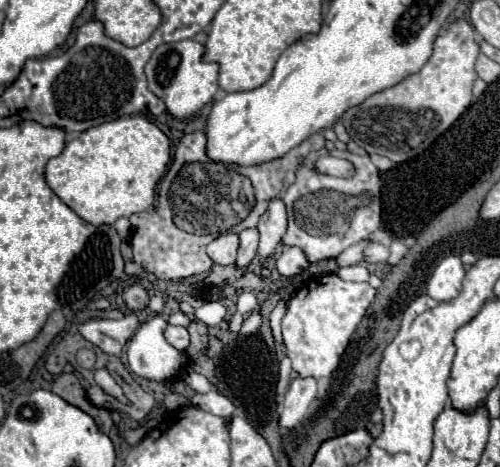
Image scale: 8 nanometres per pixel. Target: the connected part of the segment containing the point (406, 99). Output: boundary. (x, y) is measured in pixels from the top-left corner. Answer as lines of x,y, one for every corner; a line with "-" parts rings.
455,21
453,25
449,25
447,31
443,31
435,39
433,55
419,73
403,79
399,85
395,85
391,89
375,93
365,103
361,103
357,107
351,107
341,117
341,123
345,125
351,139
359,147
363,147
369,155
373,155
373,153
385,155
393,163
409,161
409,159
417,157
421,151
425,151
441,133
445,133
461,117
461,113
467,111
467,107
471,105
471,97
473,97
471,91
473,91
473,83
477,79
477,73
475,73
475,67
473,67
477,55
479,55
479,47
477,47
473,27
467,21

